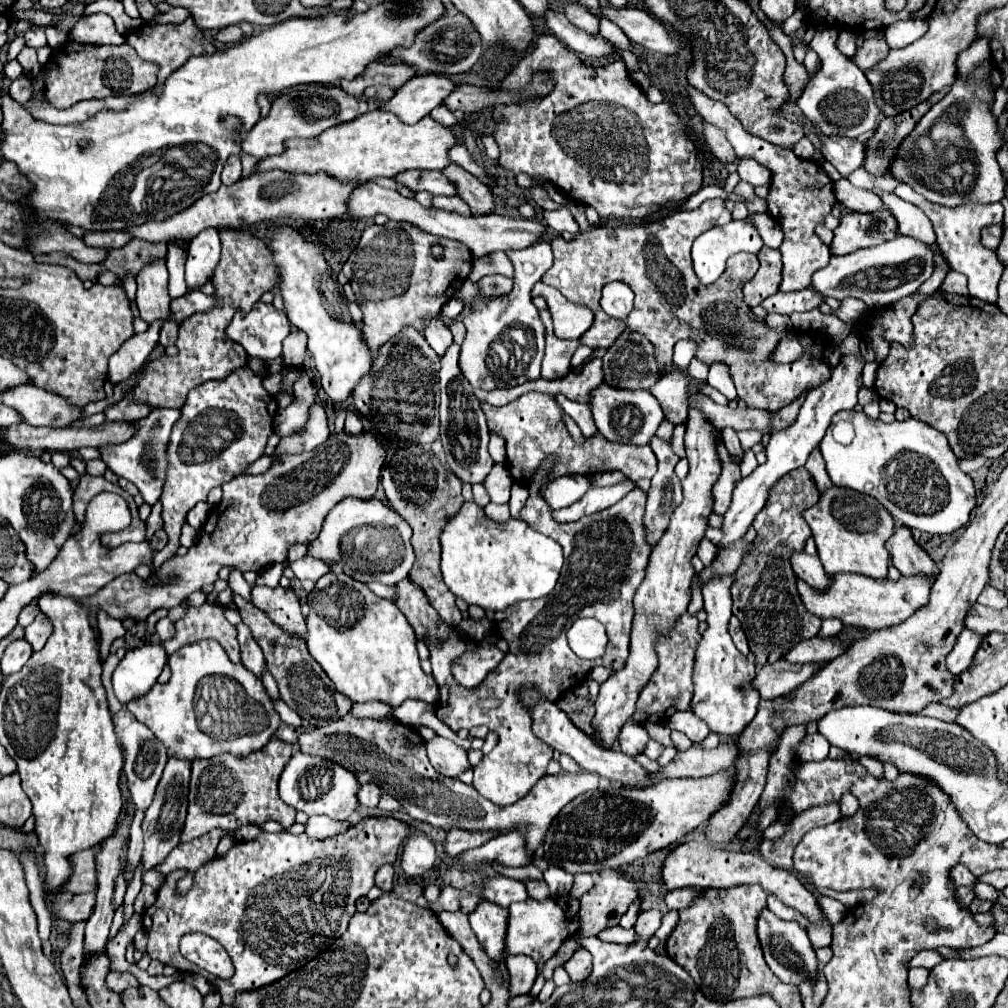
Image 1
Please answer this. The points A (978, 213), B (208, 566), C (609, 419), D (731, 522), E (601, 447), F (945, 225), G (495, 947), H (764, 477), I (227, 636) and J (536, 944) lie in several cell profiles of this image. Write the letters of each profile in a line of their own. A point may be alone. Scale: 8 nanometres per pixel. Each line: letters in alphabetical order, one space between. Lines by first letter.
A F
B
C
D H
E
G
I
J

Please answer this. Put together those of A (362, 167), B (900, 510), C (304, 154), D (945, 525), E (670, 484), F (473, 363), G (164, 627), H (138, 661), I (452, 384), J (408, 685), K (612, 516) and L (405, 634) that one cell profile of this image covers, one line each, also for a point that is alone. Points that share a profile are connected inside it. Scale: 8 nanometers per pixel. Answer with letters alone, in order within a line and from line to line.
A C
B D
E
F
G
H
I
J L
K

